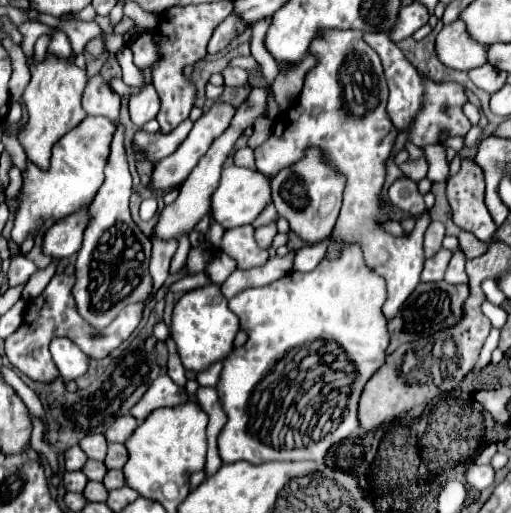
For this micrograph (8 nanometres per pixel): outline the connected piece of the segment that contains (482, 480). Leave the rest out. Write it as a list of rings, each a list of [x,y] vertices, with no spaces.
[[[475,459],[470,463],[467,469],[467,483],[479,491],[487,489],[495,481],[495,469],[491,465],[479,465]]]

